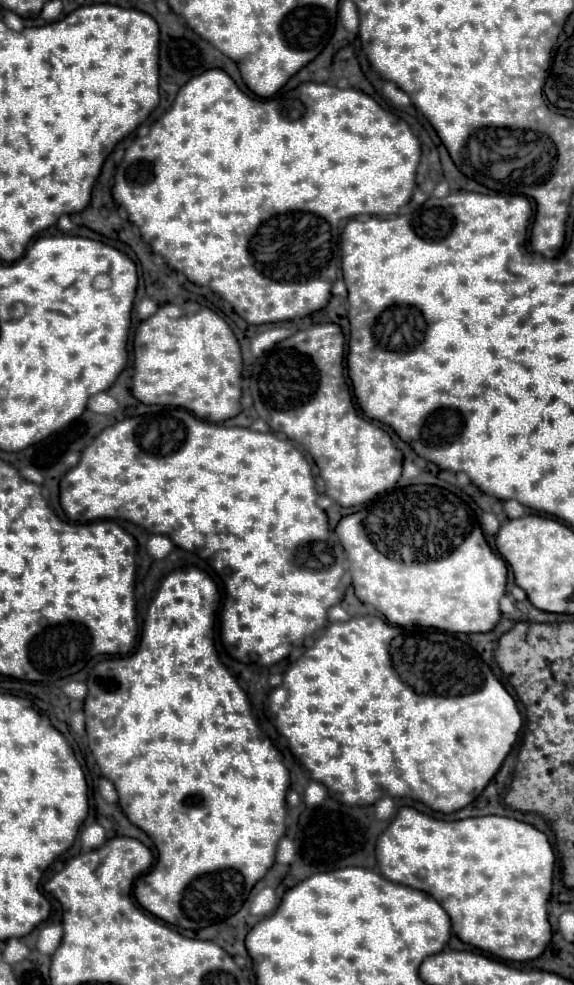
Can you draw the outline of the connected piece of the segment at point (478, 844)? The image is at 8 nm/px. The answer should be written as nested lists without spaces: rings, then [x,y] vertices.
[[[402,807],[394,821],[376,841],[376,861],[388,881],[412,885],[436,897],[450,915],[452,929],[462,943],[478,947],[504,961],[530,961],[544,953],[552,931],[546,903],[552,891],[554,851],[544,833],[510,817],[470,817],[462,821],[440,821],[412,807]]]

